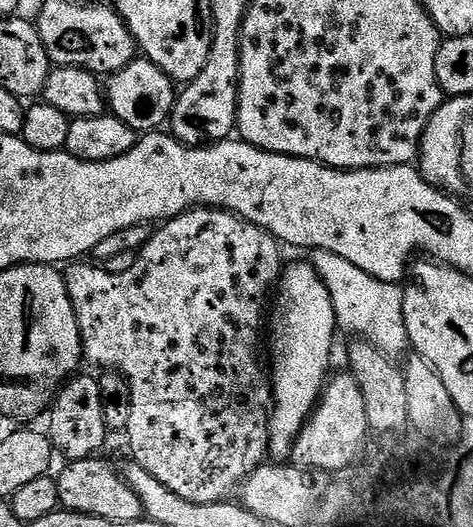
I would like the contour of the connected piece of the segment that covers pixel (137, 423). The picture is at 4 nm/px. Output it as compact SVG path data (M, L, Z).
M192 208L181 212L171 220L165 221L162 228L153 233L148 243L137 251L137 260L123 273L110 273L105 267L95 266L90 262L74 262L65 269L66 289L72 302L72 310L76 314L76 322L82 339L82 355L87 361L99 364L100 369L118 373L130 387L131 414L124 431L130 439L130 452L133 463L144 466L156 482L168 486L172 494L180 494L180 498L188 498L193 504L211 504L227 499L230 491L237 489L242 481L263 467L270 450L270 410L274 407L274 389L267 369L262 369L258 361L258 339L264 336L264 317L268 312L268 301L282 278L284 259L283 245L272 233L260 226L248 222L242 216L232 212L223 212L220 208Z

